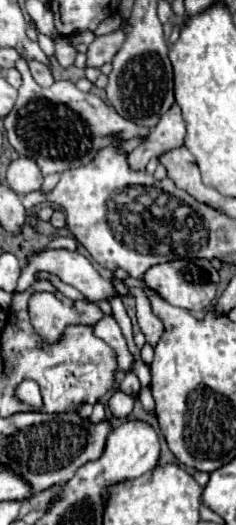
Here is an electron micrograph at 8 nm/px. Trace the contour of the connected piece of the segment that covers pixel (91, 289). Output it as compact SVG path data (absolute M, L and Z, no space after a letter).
M42 249L42 251L32 251L28 255L28 263L22 267L22 275L20 275L20 281L18 281L18 287L16 291L26 291L38 277L38 273L50 273L50 275L56 275L62 283L68 283L72 287L76 287L82 295L86 295L88 299L92 301L98 301L98 299L108 299L110 295L118 295L116 287L112 285L112 281L106 281L98 275L98 271L92 267L92 263L80 255L80 253L74 253L74 251L66 251L66 249Z

